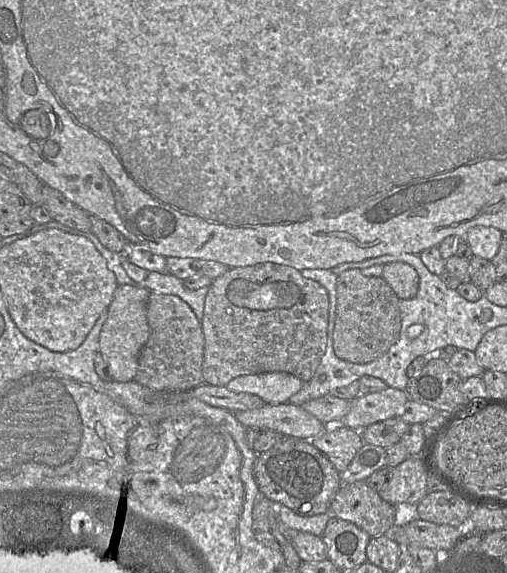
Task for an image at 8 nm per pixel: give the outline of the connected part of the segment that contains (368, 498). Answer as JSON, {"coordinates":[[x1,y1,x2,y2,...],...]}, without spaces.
{"coordinates":[[366,481,342,484,332,501,330,512,333,516,354,523,366,531,370,537,391,534,396,527,413,519,419,519,417,517,417,504,392,505,383,500,379,492,372,489]]}

